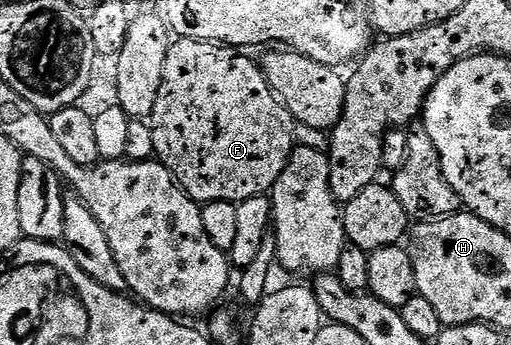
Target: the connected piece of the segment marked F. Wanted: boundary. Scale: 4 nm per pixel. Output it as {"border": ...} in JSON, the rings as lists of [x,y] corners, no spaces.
{"border":[[[176,37],[169,48],[169,56],[165,56],[165,72],[161,76],[161,92],[157,96],[155,113],[153,115],[153,144],[155,145],[155,158],[169,168],[171,175],[175,177],[179,187],[184,190],[190,198],[200,204],[204,202],[226,202],[241,203],[250,198],[266,195],[277,184],[277,176],[285,172],[285,164],[289,164],[289,156],[297,145],[295,140],[296,120],[287,111],[279,98],[271,91],[271,85],[267,83],[267,77],[263,75],[263,67],[258,61],[250,58],[250,53],[240,52],[234,46],[225,46],[222,42],[206,42],[196,38]]]}

